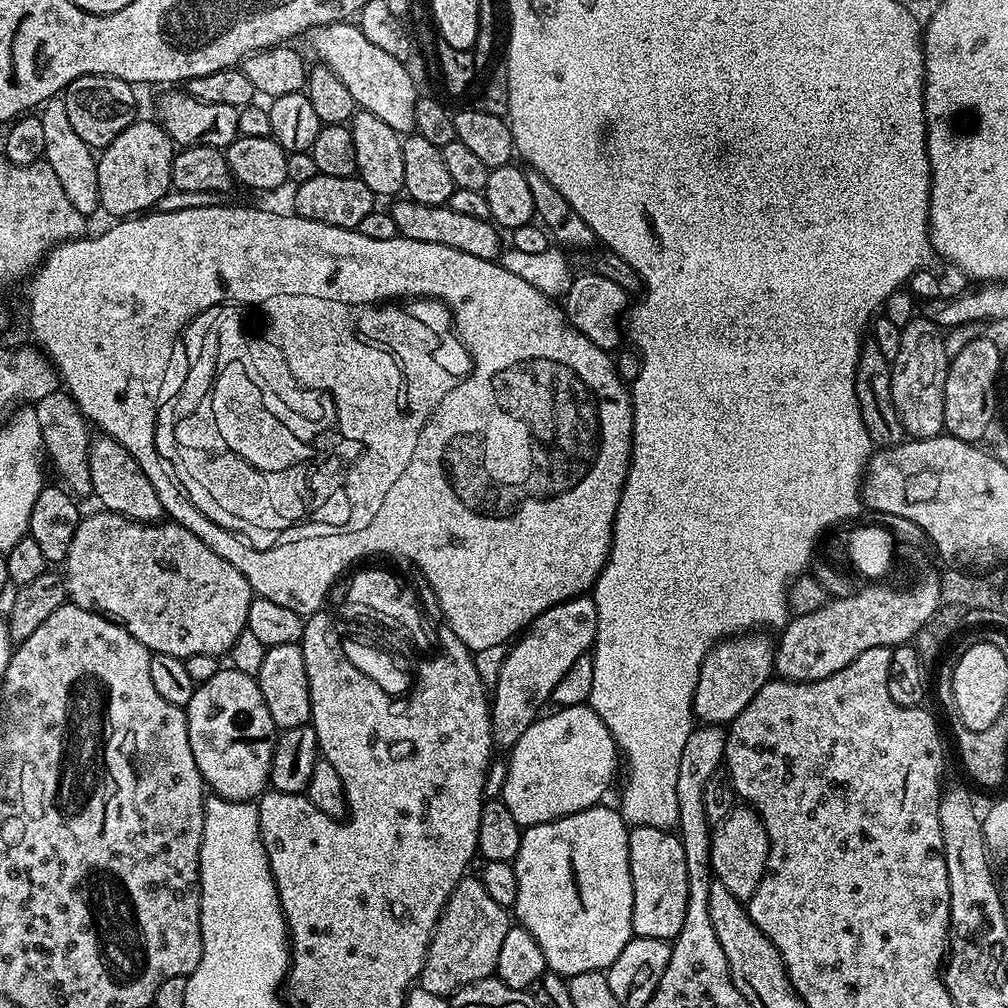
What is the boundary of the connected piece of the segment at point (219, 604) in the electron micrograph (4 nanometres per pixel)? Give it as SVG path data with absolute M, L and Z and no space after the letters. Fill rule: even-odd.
M96 510L93 516L85 515L81 519L78 530L74 530L74 542L70 542L68 556L64 559L62 575L64 585L68 587L68 600L71 603L91 612L98 612L101 616L106 616L114 623L122 625L130 634L134 634L134 638L138 638L138 642L142 642L142 646L146 646L154 654L161 652L181 658L194 654L210 654L220 658L223 657L223 652L224 655L231 653L234 642L238 640L238 634L242 634L247 629L250 602L254 599L250 582L246 582L246 578L242 578L242 574L234 570L234 566L230 566L226 558L218 558L218 554L214 554L210 546L198 542L198 538L194 538L194 534L190 534L190 530L186 530L181 524L171 522L140 524L137 520L127 520L126 517L107 510Z

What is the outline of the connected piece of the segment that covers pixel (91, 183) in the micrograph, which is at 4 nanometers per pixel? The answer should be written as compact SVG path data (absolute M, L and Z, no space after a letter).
M52 97L40 110L40 121L45 137L46 150L44 151L45 163L51 166L66 198L70 199L74 208L82 213L85 218L95 215L100 208L100 191L98 190L97 157L93 149L82 140L74 131L74 126L67 117L66 104L63 97Z

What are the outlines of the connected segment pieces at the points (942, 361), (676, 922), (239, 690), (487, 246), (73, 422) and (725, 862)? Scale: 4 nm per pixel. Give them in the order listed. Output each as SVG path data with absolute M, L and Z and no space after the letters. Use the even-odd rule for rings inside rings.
M923 318L912 320L900 329L902 343L898 346L898 358L890 363L892 381L890 394L894 394L894 410L902 418L905 433L911 439L925 440L944 432L944 411L946 410L946 374L950 348L944 345L942 328Z
M633 827L628 834L628 853L634 886L632 935L669 942L675 940L682 930L688 901L686 854L682 850L679 835L666 828Z
M221 667L220 672L210 678L210 682L196 685L196 692L186 705L186 711L190 750L194 750L194 762L198 762L205 785L215 795L227 800L255 801L269 787L272 751L278 735L274 718L270 718L270 710L266 710L266 698L262 698L259 683L234 667Z
M396 198L391 201L390 211L394 226L399 235L414 242L438 242L438 246L450 246L462 250L462 254L474 254L474 258L499 261L502 256L500 246L501 229L491 219L473 218L467 214L458 214L458 210L443 204L426 206L407 198Z
M63 389L44 396L33 405L38 426L41 427L45 453L59 476L65 481L65 487L75 497L89 497L92 493L89 468L89 446L92 434L89 434L90 426L80 412L80 408L74 403L71 395Z
M736 806L724 821L715 825L710 862L714 879L722 882L734 898L745 902L752 899L768 868L768 835L755 808Z

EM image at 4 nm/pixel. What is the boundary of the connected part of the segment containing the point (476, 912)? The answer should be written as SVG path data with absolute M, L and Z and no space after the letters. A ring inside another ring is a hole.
M466 874L458 886L454 886L442 910L440 921L432 931L426 962L418 981L419 987L430 994L451 997L459 988L484 980L496 971L498 954L502 951L502 942L510 926L510 912L509 909L498 906L494 898L490 898L490 890L486 890L479 875L472 875Z

